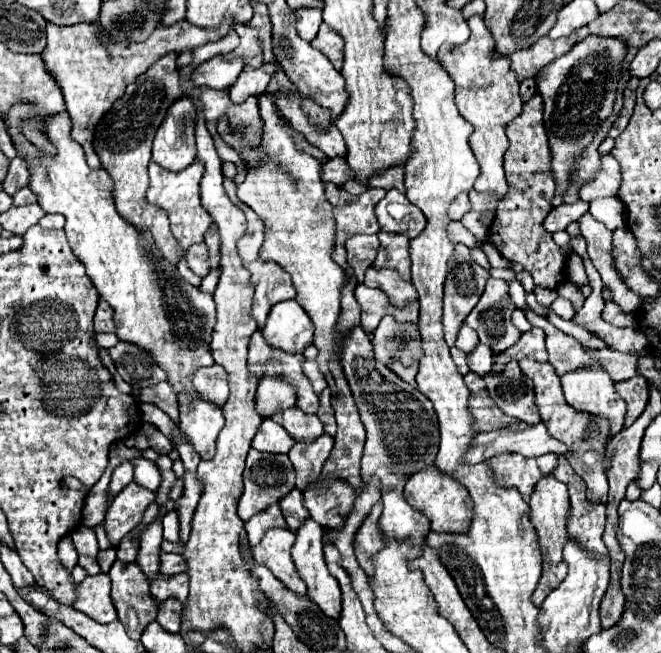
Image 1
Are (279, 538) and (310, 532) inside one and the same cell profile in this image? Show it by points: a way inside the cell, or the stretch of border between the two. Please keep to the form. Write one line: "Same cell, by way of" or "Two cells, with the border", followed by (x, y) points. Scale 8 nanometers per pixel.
Two cells, with the border (295, 531), (296, 541), (291, 549), (291, 557), (294, 561), (294, 564), (296, 565), (298, 576), (300, 576), (300, 578), (305, 582), (306, 595)

